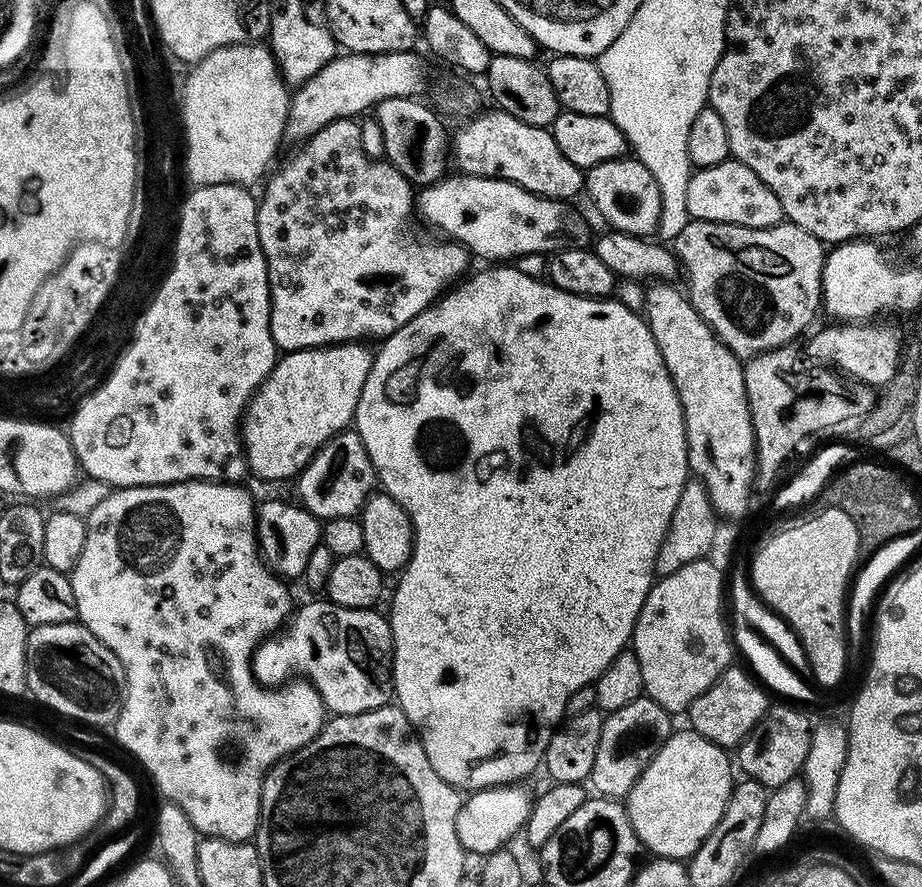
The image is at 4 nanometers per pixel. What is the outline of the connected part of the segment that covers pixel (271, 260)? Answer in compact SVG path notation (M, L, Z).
M355 119L330 121L326 127L314 133L301 148L304 149L301 150L300 156L290 157L276 173L273 171L267 177L269 180L264 188L264 197L261 195L256 205L258 238L262 242L262 250L268 267L268 285L272 303L270 330L277 349L284 352L297 352L307 348L327 348L330 344L360 342L365 339L363 336L387 338L402 326L406 326L406 322L414 319L419 312L432 307L445 289L455 285L469 271L470 253L462 244L455 242L423 244L422 241L411 240L406 233L400 232L408 224L408 215L414 212L414 192L412 196L412 188L408 185L411 184L409 177L402 175L393 164L388 163L387 159L368 158L363 152L360 125Z

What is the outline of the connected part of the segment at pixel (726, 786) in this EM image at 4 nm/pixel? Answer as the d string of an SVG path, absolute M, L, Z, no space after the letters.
M691 730L673 731L666 742L654 754L654 758L642 770L638 782L629 790L626 797L628 817L638 834L641 845L650 850L653 857L664 857L687 861L702 846L702 842L712 833L714 826L722 818L732 793L734 764L728 761L729 753L714 742L702 738L702 734Z

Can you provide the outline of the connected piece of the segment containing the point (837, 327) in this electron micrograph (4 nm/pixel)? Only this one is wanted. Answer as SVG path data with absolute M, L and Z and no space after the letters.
M836 322L831 325L833 328L824 328L821 332L813 331L807 337L808 356L820 363L817 365L831 366L845 377L852 376L848 378L853 381L864 385L883 386L896 377L902 361L899 334L890 325L880 323L884 322Z

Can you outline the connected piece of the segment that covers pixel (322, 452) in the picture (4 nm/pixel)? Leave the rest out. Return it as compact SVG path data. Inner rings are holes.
M345 430L332 440L327 440L318 449L316 457L302 469L295 484L302 507L320 517L321 521L326 521L343 516L356 516L363 509L369 496L373 495L378 477L360 433Z

